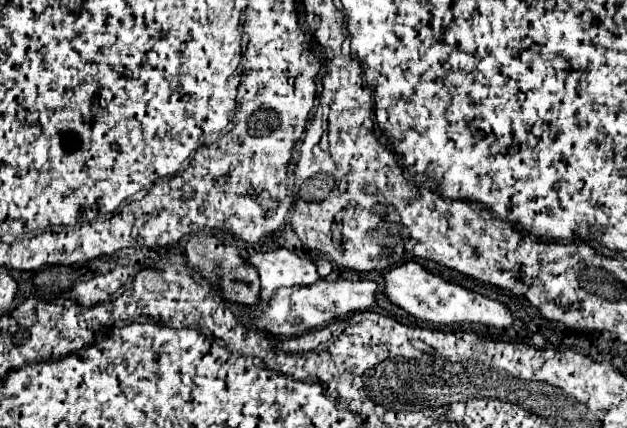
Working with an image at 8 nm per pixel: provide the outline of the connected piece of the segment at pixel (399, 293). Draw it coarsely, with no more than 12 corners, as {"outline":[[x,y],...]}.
{"outline":[[385,272],[391,304],[433,324],[509,328],[505,304],[429,274]]}

